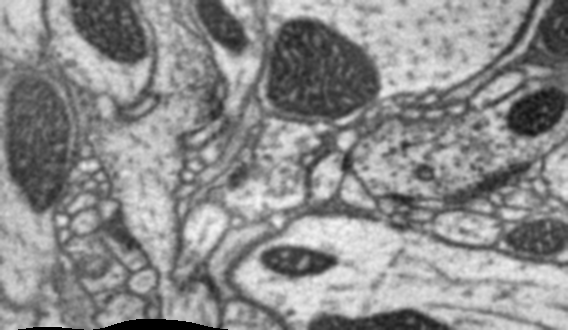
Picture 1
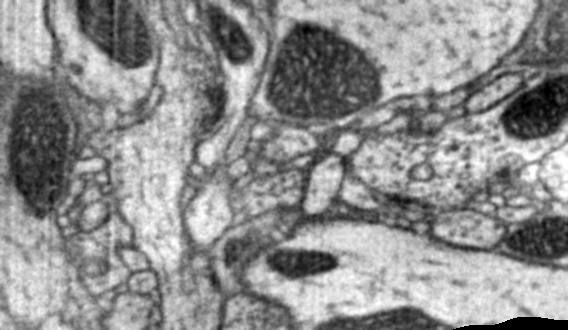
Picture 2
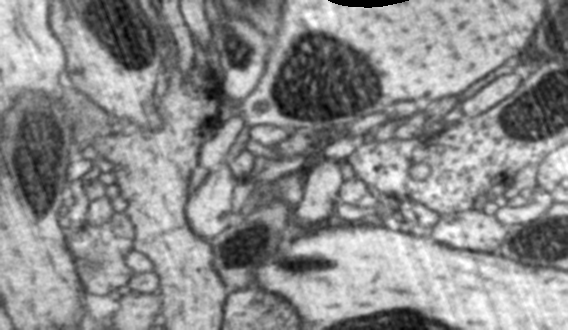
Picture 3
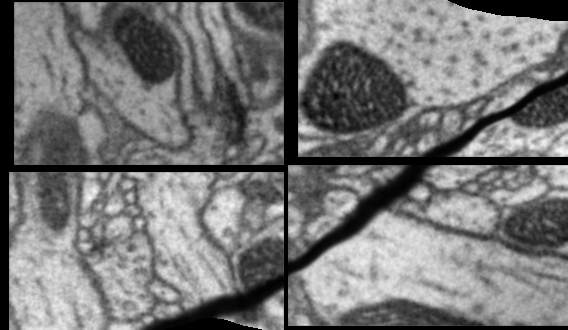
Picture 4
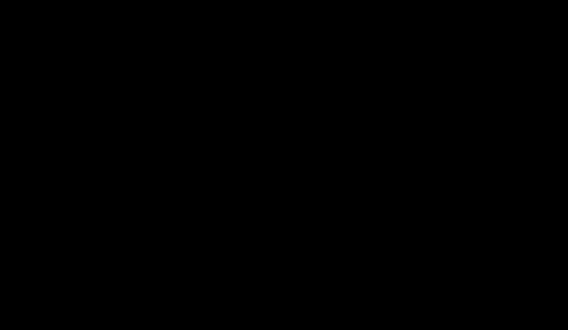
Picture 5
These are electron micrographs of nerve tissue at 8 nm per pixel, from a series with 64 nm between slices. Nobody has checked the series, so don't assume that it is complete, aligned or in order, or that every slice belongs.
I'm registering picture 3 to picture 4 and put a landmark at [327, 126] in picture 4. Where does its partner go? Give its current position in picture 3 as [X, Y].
[302, 116]

